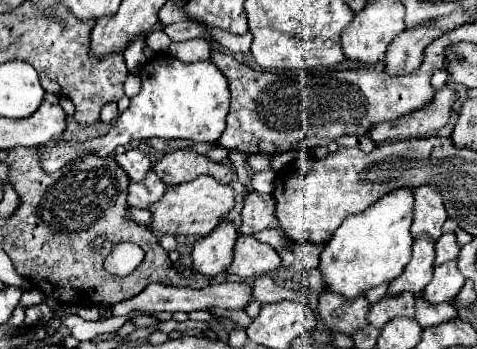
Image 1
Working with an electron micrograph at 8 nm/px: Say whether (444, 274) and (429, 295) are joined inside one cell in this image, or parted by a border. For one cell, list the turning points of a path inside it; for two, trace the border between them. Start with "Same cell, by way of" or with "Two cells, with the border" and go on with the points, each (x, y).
Same cell, by way of (435, 285)

